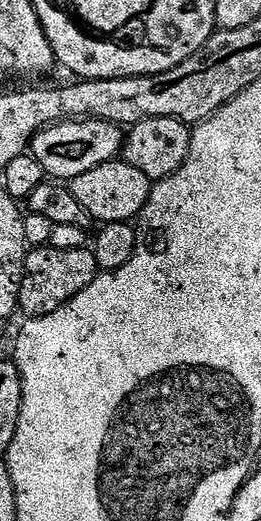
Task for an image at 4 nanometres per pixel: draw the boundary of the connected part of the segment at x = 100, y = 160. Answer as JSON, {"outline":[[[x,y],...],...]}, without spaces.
{"outline":[[[62,119],[52,123],[50,127],[44,127],[33,137],[31,153],[39,165],[43,165],[46,176],[53,181],[71,181],[75,177],[83,177],[90,169],[95,169],[104,163],[112,163],[122,154],[123,131],[118,124],[109,123],[106,119]]]}

